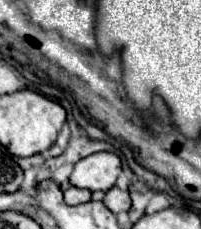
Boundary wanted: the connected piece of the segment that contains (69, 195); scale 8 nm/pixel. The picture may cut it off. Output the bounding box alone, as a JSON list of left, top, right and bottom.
[63,186,91,206]

